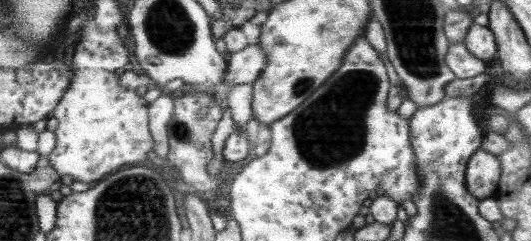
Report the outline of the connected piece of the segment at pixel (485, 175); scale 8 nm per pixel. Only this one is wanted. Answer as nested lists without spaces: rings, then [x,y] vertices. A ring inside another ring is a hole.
[[[479,147],[466,168],[466,186],[470,194],[482,201],[496,195],[501,176],[501,161],[496,154]]]

